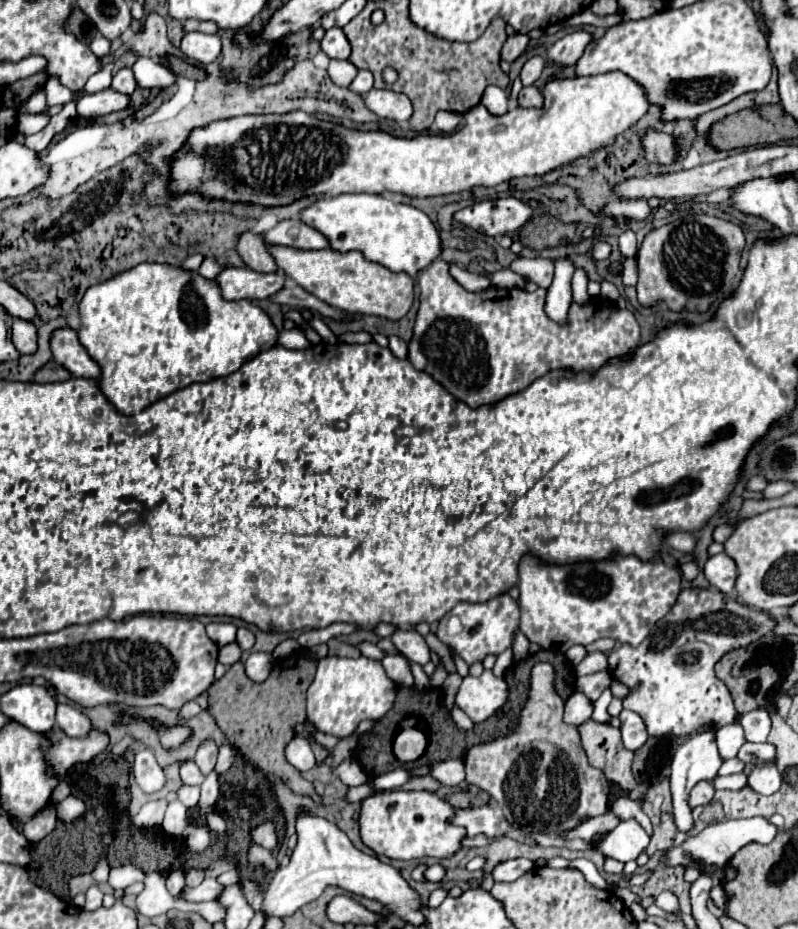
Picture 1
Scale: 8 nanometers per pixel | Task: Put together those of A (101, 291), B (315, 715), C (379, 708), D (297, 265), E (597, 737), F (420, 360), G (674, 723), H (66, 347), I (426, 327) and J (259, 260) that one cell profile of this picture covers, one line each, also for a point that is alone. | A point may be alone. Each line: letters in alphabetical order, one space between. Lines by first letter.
A
B C
D
E
F I
G
H
J

